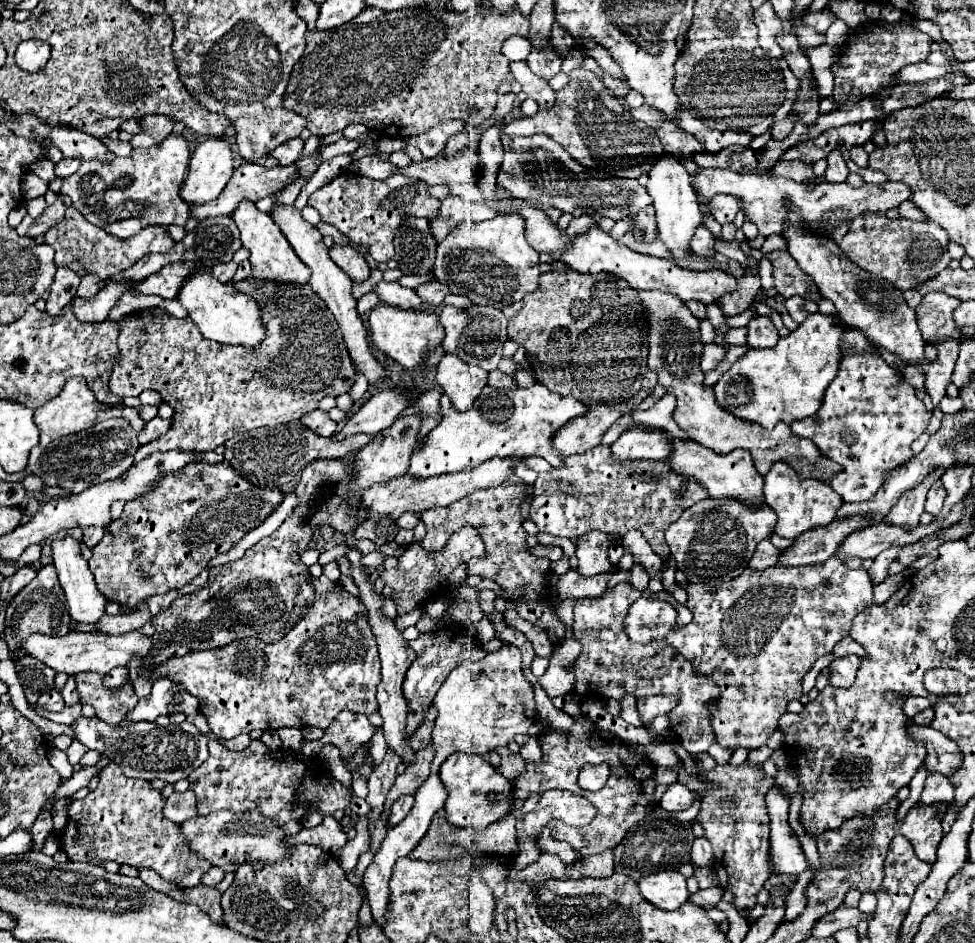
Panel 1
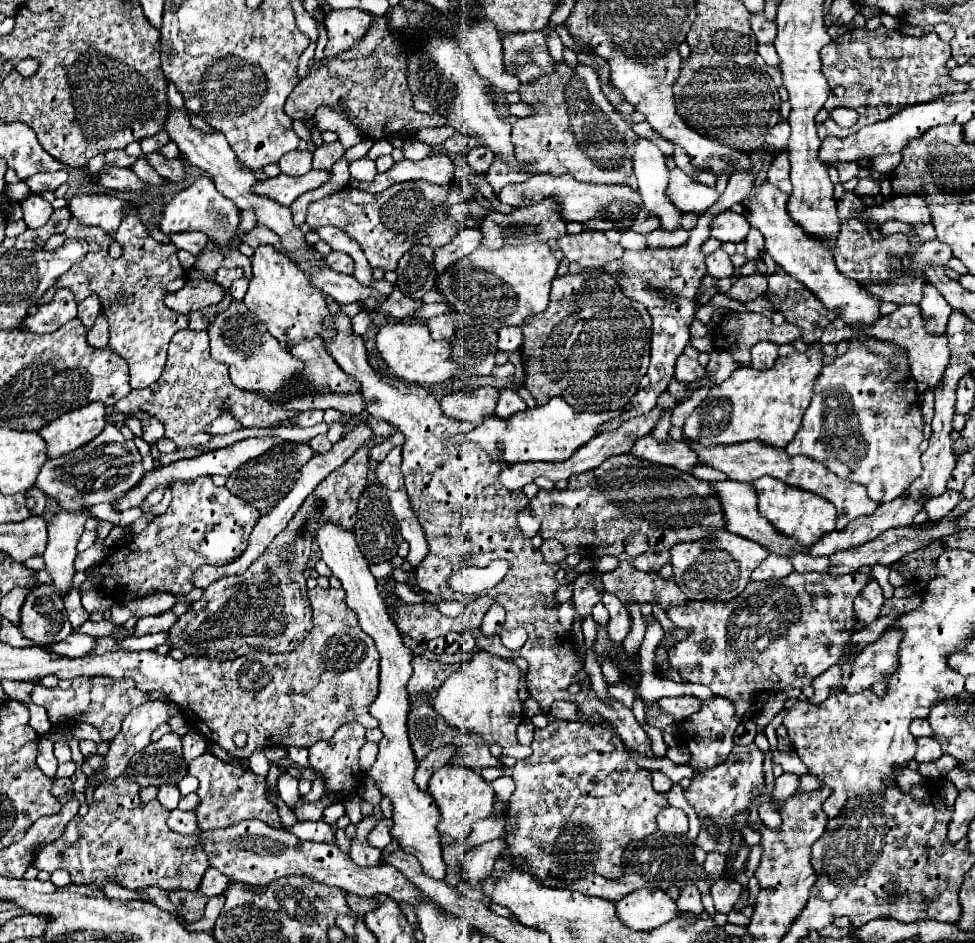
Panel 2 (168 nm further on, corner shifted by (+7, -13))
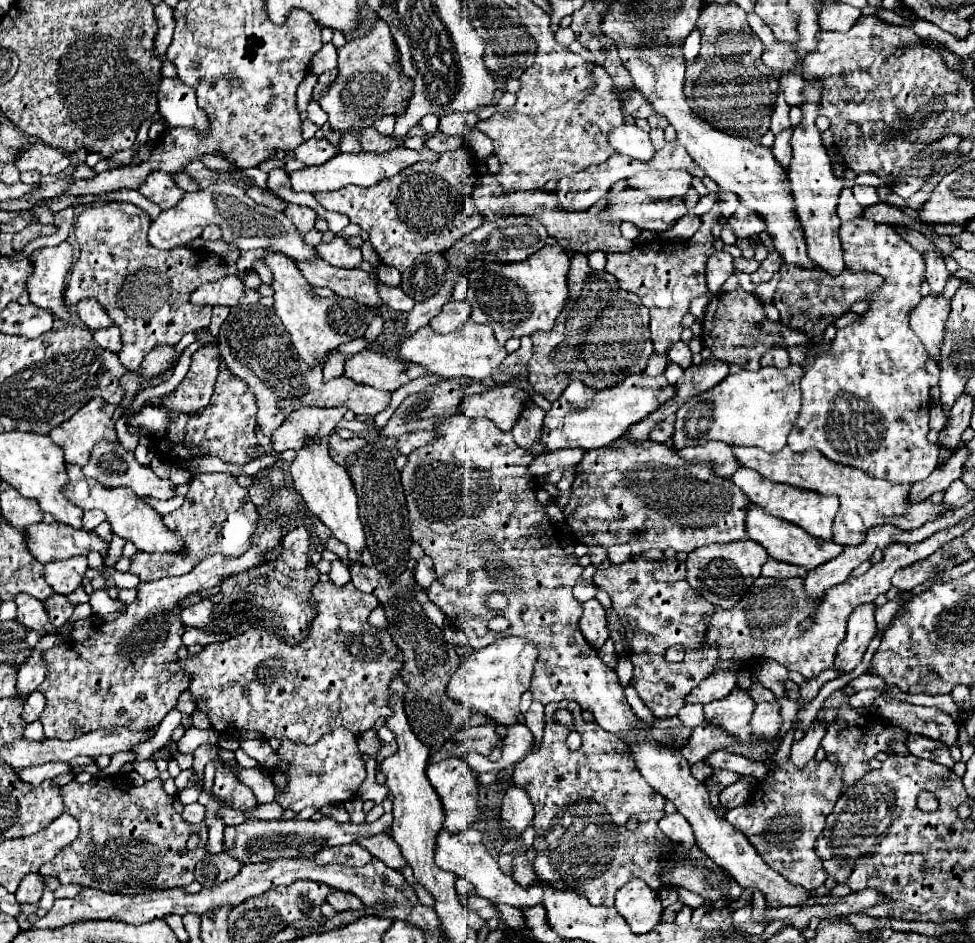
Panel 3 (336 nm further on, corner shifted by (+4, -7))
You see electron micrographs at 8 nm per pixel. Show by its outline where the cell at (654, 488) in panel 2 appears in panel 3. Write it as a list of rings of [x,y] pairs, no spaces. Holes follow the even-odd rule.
[[[615,441],[615,447],[591,449],[575,467],[575,481],[571,485],[571,495],[563,507],[567,527],[577,543],[587,547],[609,549],[615,543],[627,543],[629,533],[643,531],[651,547],[665,551],[673,547],[677,553],[693,551],[711,543],[729,543],[747,539],[745,533],[745,509],[747,497],[729,479],[717,477],[707,463],[683,461],[665,443],[647,441]]]

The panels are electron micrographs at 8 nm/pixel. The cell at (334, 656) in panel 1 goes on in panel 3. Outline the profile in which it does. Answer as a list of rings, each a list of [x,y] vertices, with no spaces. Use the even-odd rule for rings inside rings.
[[[327,581],[327,583],[317,583],[317,585],[313,587],[313,601],[317,601],[317,617],[315,617],[315,621],[311,623],[311,629],[309,629],[307,637],[305,637],[299,645],[295,645],[295,647],[287,645],[287,643],[285,643],[281,637],[277,637],[275,631],[271,631],[271,629],[249,629],[249,631],[245,631],[245,633],[241,633],[241,635],[237,635],[237,637],[231,637],[231,639],[227,639],[227,641],[209,643],[209,645],[203,647],[201,653],[191,655],[191,657],[187,657],[187,659],[173,661],[173,663],[167,665],[167,671],[171,671],[171,673],[183,671],[183,673],[187,673],[187,675],[191,677],[191,679],[189,679],[189,691],[191,691],[191,695],[193,695],[193,699],[195,699],[195,705],[197,705],[199,711],[203,711],[203,713],[209,717],[211,727],[213,727],[221,737],[235,739],[235,741],[245,741],[245,739],[263,739],[263,741],[267,741],[267,739],[271,739],[271,737],[275,737],[275,739],[283,739],[283,737],[285,737],[285,739],[291,739],[293,743],[313,745],[313,743],[319,741],[321,735],[331,733],[331,731],[337,729],[337,727],[347,727],[349,731],[353,731],[355,735],[359,735],[359,733],[365,733],[365,731],[373,729],[373,725],[375,725],[375,721],[377,721],[379,717],[389,717],[389,715],[391,715],[391,709],[387,707],[387,699],[389,699],[389,681],[401,671],[403,657],[401,657],[401,649],[393,643],[393,639],[391,639],[389,633],[383,633],[383,631],[379,633],[379,631],[375,631],[375,629],[367,623],[369,613],[379,605],[377,597],[371,595],[371,593],[363,593],[363,591],[355,589],[351,581],[349,581],[347,585],[343,585],[343,587],[337,587],[335,583]]]

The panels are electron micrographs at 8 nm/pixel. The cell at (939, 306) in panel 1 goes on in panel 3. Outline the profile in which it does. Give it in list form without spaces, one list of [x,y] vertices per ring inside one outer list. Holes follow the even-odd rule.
[[[927,253],[925,257],[925,265],[927,265],[927,281],[929,281],[929,287],[931,287],[931,295],[939,295],[943,293],[945,285],[947,285],[947,279],[949,279],[949,271],[945,269],[945,263],[941,257],[933,255],[933,253]]]

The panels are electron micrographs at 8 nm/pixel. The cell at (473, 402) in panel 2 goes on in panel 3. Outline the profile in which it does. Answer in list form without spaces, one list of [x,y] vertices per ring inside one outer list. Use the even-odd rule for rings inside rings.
[[[505,385],[493,391],[463,397],[463,401],[459,403],[459,411],[473,419],[479,417],[491,419],[499,429],[509,431],[515,425],[521,413],[521,405],[525,403],[527,397],[529,397],[527,391],[513,385]]]

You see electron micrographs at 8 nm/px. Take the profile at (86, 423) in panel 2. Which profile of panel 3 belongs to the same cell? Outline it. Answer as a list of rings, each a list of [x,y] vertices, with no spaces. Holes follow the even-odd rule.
[[[95,397],[87,405],[83,405],[79,413],[63,421],[63,425],[51,429],[49,437],[53,439],[53,443],[63,447],[67,463],[85,465],[95,443],[99,443],[101,439],[113,441],[117,437],[111,419],[113,411],[115,405],[109,405],[107,401]]]

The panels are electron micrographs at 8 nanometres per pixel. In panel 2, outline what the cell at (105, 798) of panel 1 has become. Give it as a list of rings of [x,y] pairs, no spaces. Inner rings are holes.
[[[120,775],[96,787],[94,799],[86,815],[76,815],[66,826],[66,833],[38,853],[34,865],[38,871],[64,869],[70,873],[72,883],[102,889],[108,881],[116,881],[126,889],[160,887],[166,891],[186,889],[196,891],[198,883],[208,869],[208,855],[204,853],[198,833],[178,835],[168,825],[168,809],[152,799],[142,805],[138,783]]]

